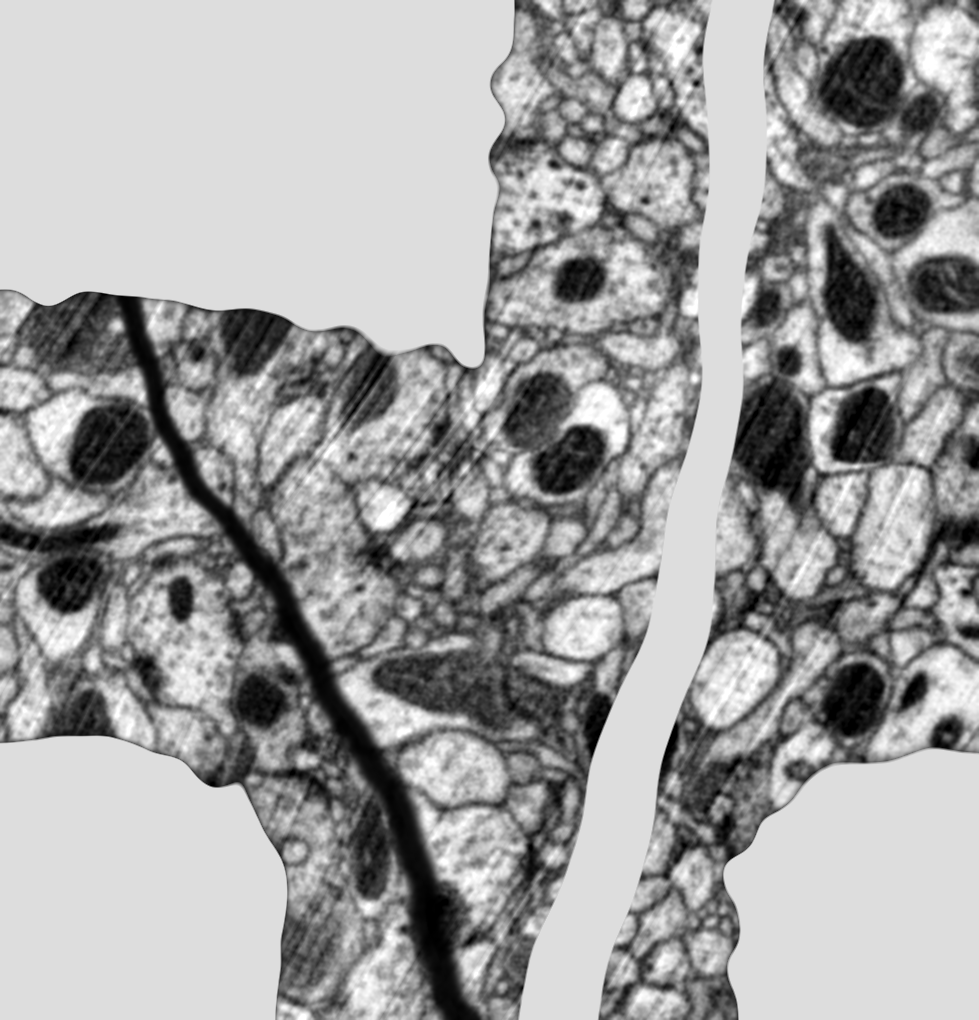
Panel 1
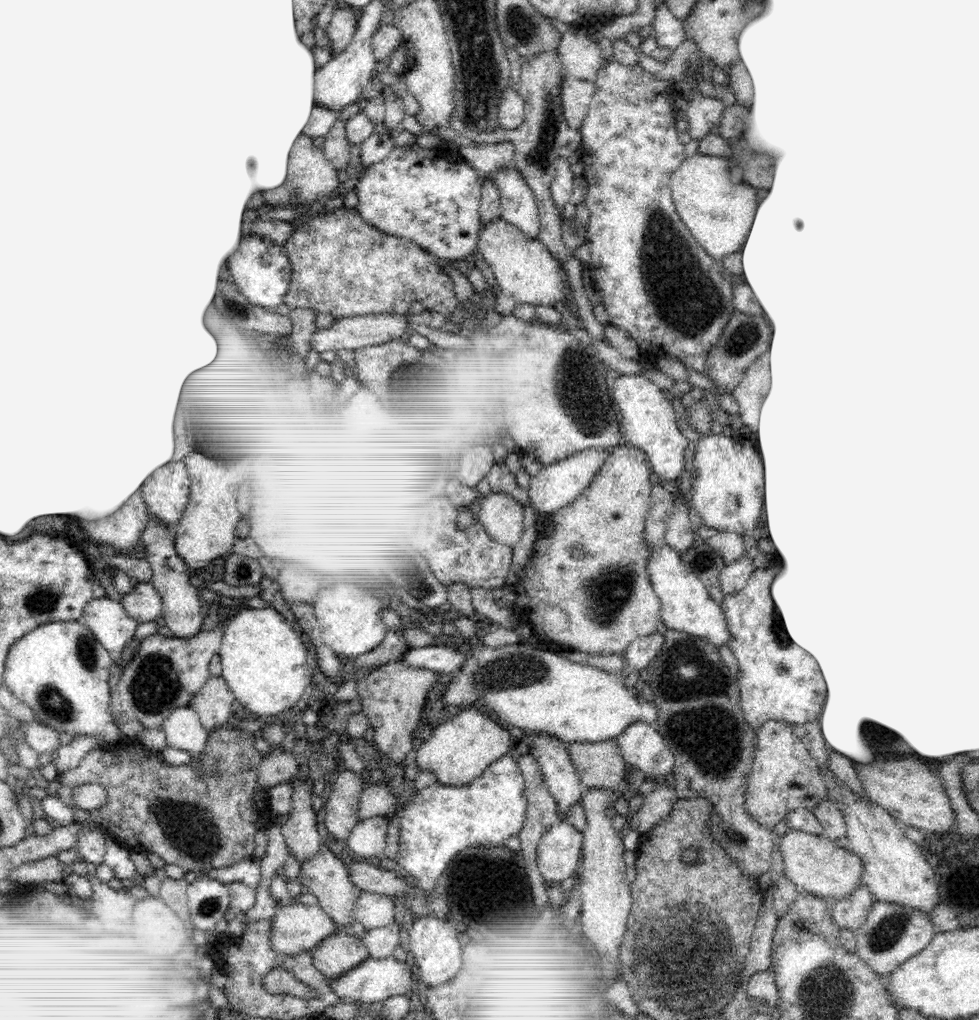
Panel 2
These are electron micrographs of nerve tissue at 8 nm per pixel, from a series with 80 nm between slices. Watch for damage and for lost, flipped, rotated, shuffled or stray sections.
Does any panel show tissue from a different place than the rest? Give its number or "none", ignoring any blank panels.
none

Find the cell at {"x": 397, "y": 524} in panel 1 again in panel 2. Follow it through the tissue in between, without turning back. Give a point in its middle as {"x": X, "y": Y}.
{"x": 554, "y": 488}

